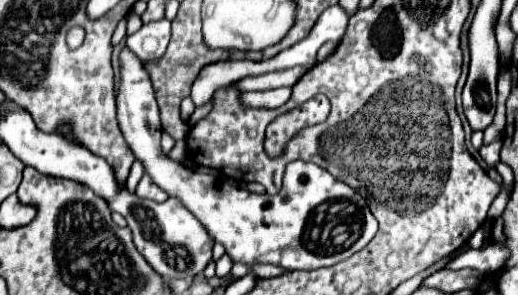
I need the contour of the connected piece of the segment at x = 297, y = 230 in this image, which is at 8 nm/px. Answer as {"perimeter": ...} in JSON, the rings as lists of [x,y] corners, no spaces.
{"perimeter":[[[128,46],[120,50],[118,60],[120,88],[116,108],[118,124],[128,146],[144,164],[146,174],[150,174],[170,196],[180,198],[182,204],[204,224],[214,242],[224,244],[232,262],[242,262],[246,266],[274,264],[290,270],[316,270],[348,260],[376,236],[378,222],[370,214],[366,200],[314,162],[290,162],[286,166],[282,190],[276,196],[254,194],[226,182],[224,178],[202,174],[194,168],[172,162],[158,148],[158,136],[162,134],[160,110],[144,62],[134,56]]]}

